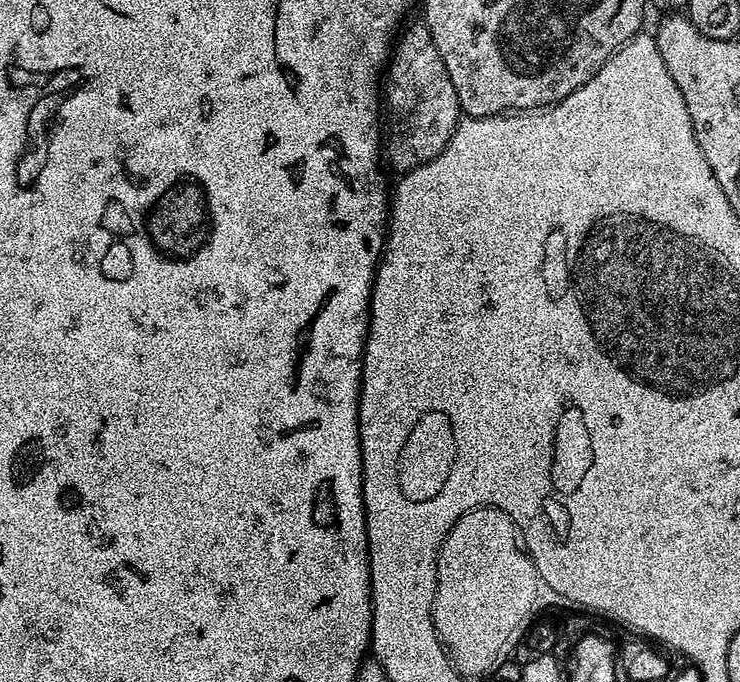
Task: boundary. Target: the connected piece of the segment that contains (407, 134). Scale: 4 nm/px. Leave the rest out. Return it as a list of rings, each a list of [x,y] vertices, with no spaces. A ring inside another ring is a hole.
[[[423,22],[406,28],[395,41],[382,84],[382,116],[386,121],[386,139],[382,148],[387,163],[388,160],[392,163],[396,174],[429,164],[446,142],[450,142],[462,119],[454,82],[450,82],[450,74],[446,74],[446,62],[442,62],[442,54],[438,54],[430,30]]]

